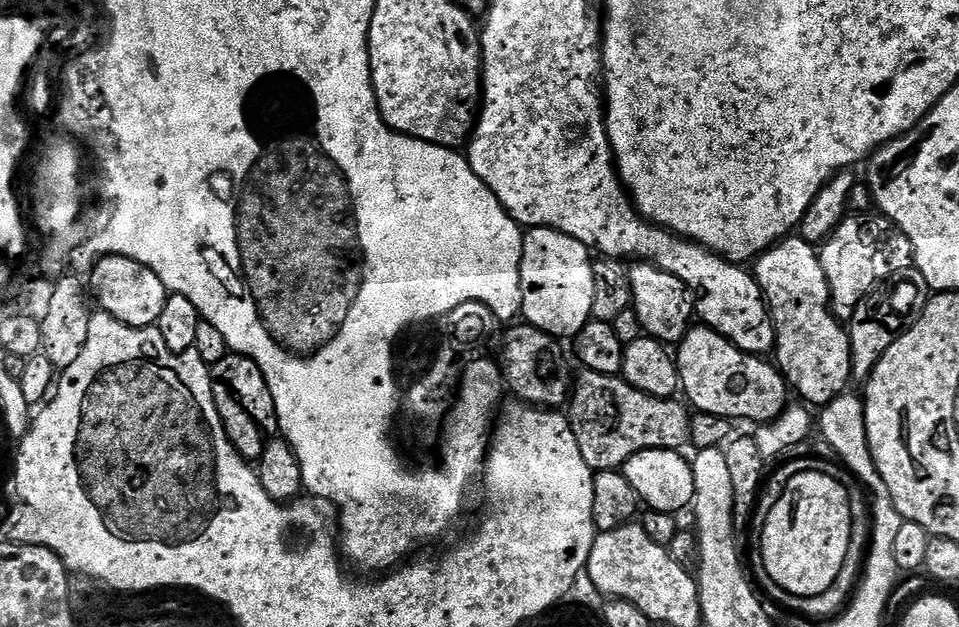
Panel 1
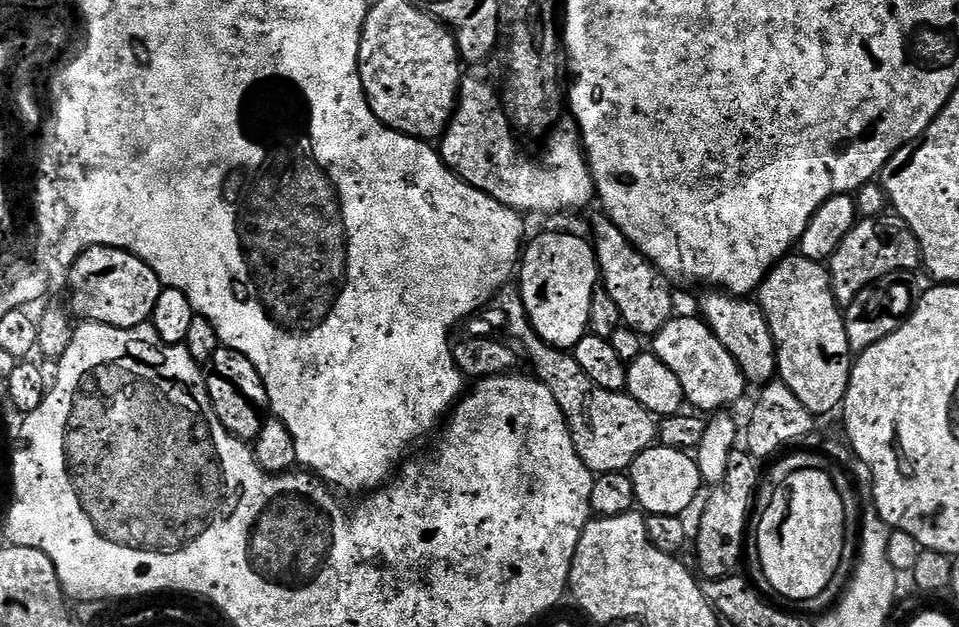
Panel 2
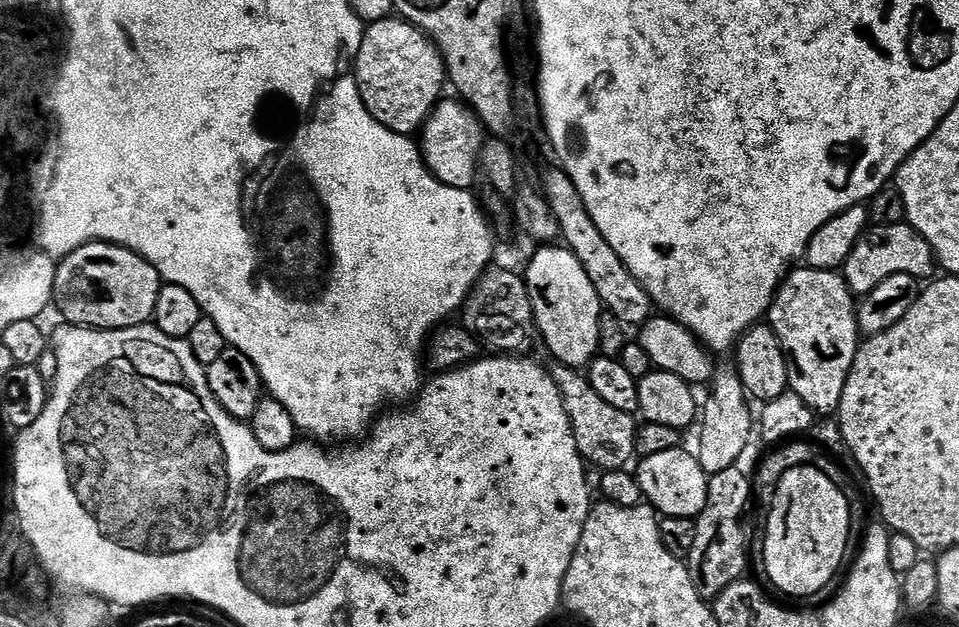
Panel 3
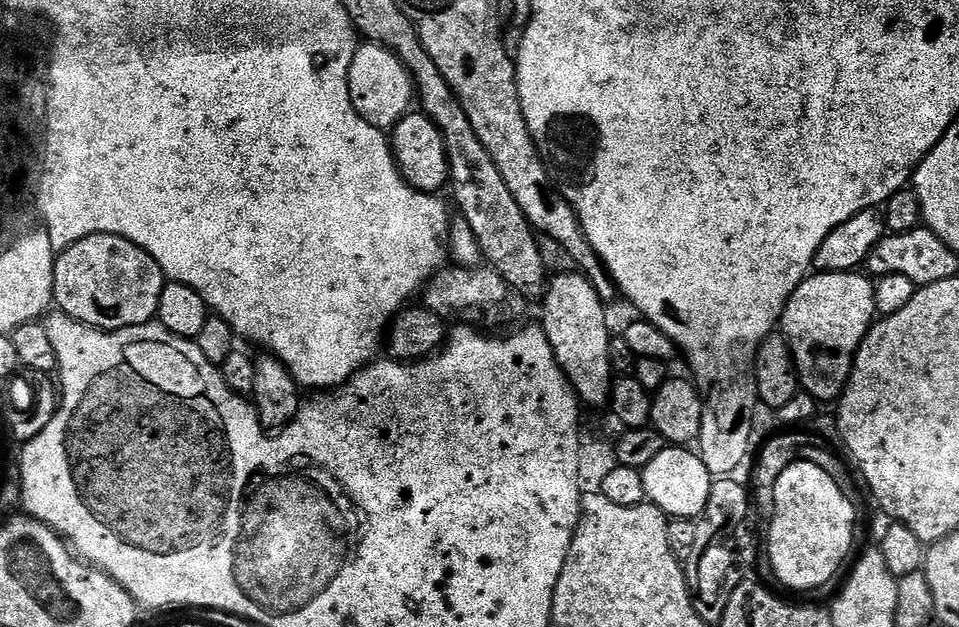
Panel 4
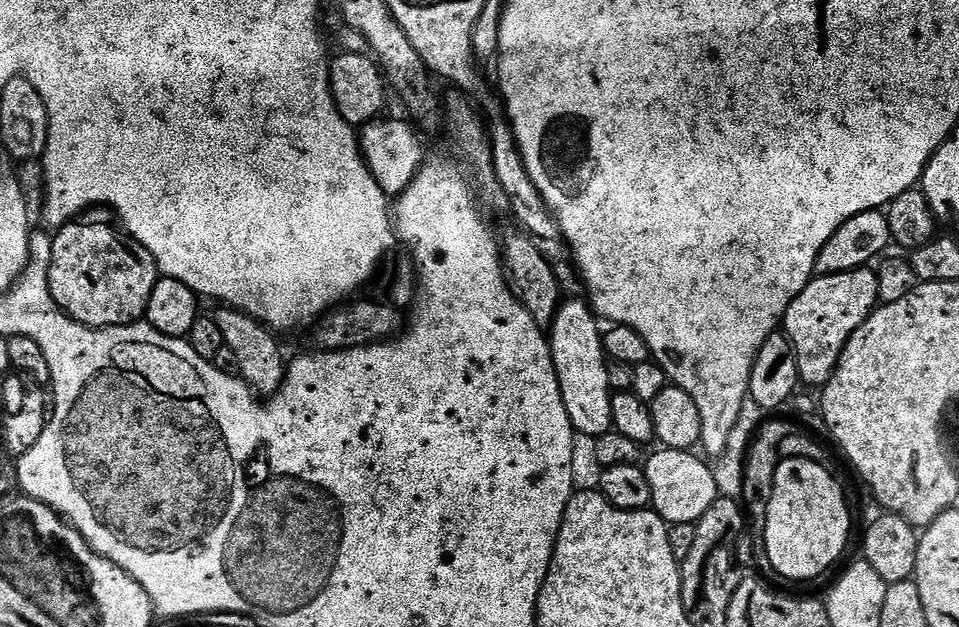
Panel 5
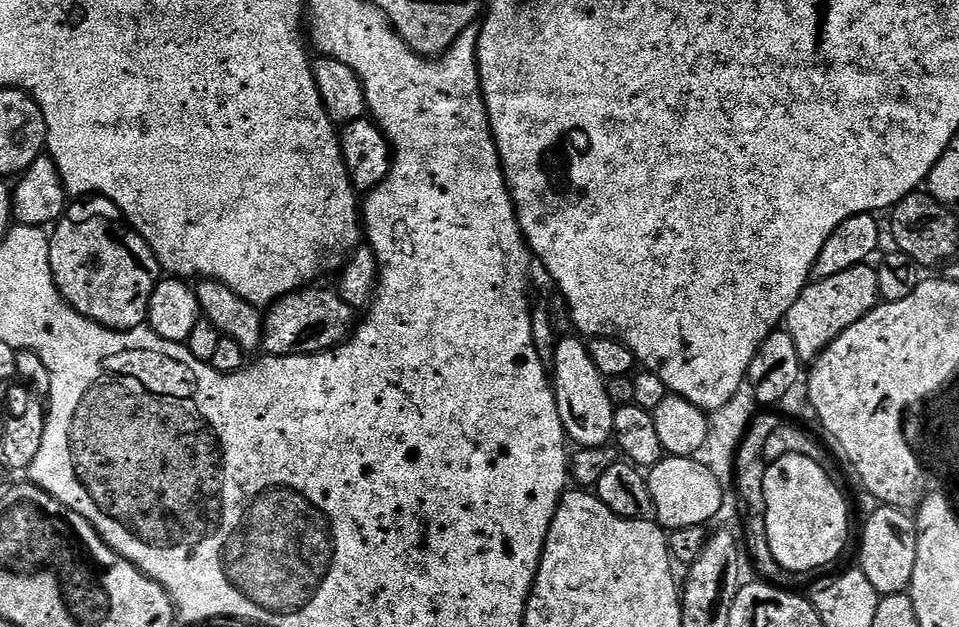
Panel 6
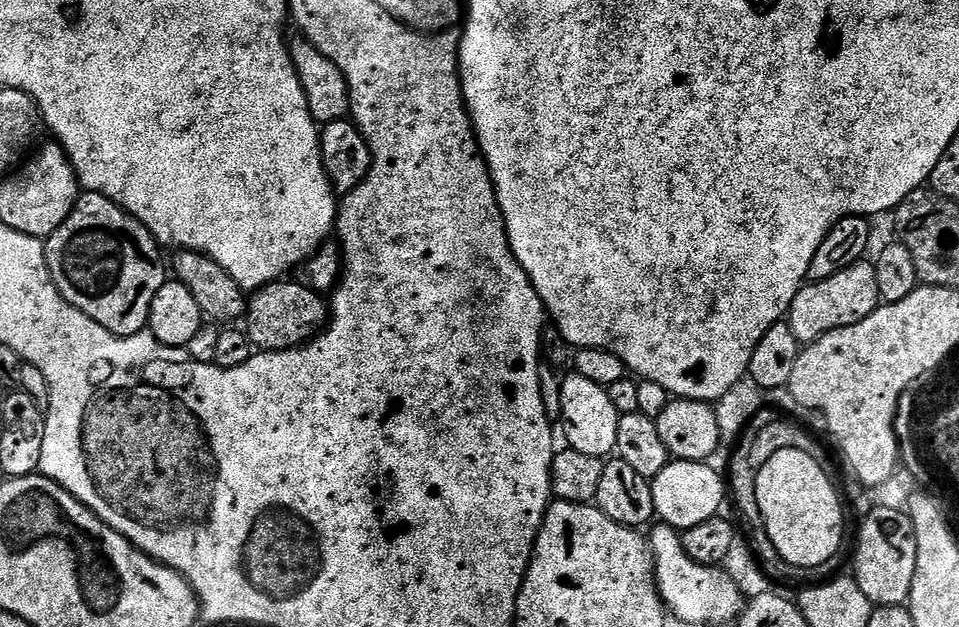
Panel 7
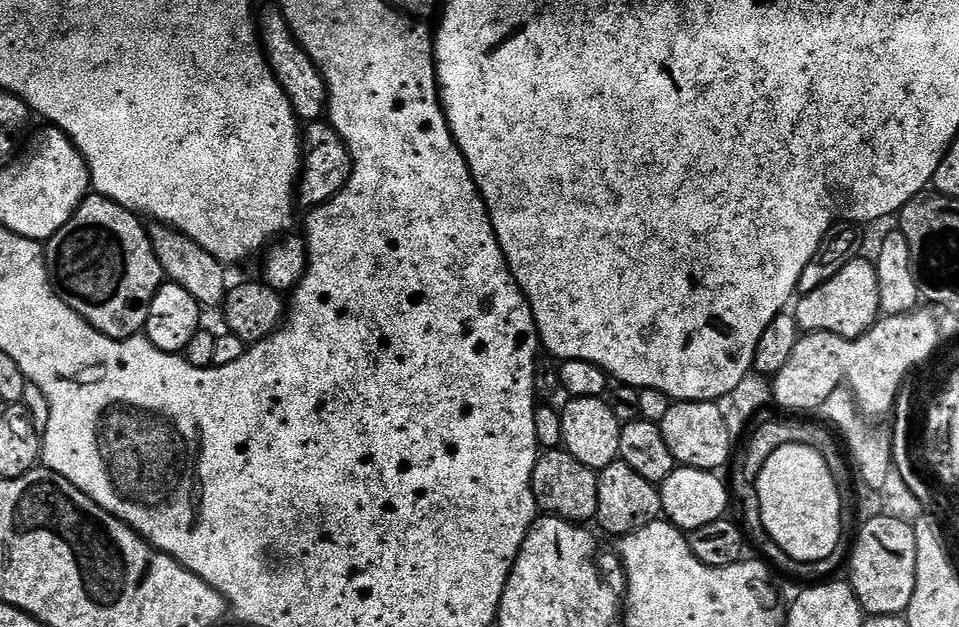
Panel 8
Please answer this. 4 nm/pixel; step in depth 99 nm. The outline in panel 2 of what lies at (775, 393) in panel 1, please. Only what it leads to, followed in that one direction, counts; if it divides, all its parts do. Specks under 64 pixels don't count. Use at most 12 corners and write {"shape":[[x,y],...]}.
{"shape":[[673,315],[650,348],[697,413],[750,382],[703,319]]}

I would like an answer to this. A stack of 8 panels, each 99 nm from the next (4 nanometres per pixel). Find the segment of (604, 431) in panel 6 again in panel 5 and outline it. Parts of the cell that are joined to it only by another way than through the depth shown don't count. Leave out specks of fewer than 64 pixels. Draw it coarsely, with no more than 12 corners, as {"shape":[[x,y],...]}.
{"shape":[[565,299],[550,343],[572,431],[613,431],[601,325]]}

